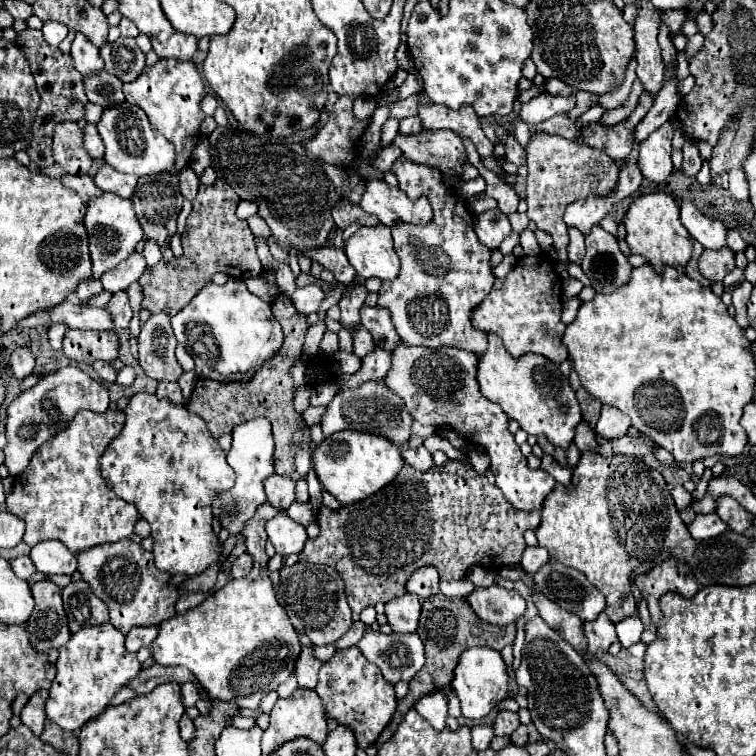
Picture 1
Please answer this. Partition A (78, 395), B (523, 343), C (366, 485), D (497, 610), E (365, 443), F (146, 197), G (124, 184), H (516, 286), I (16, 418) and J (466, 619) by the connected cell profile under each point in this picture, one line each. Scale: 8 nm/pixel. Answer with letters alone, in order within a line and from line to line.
A I
B H
C E
D
F
G
J

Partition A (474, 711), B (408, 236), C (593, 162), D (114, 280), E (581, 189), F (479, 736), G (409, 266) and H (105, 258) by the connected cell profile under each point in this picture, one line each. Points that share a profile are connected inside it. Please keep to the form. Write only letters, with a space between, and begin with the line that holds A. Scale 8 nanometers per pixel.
A
B G
C E
D
F
H

